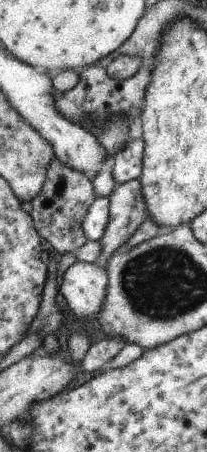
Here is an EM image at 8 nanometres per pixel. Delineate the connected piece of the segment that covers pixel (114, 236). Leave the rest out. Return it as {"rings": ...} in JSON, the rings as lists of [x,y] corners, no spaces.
{"rings":[[[140,178],[117,185],[113,190],[110,195],[109,223],[105,235],[99,240],[101,253],[96,261],[98,264],[105,266],[115,251],[128,243],[131,235],[148,217],[143,210],[143,201]]]}

